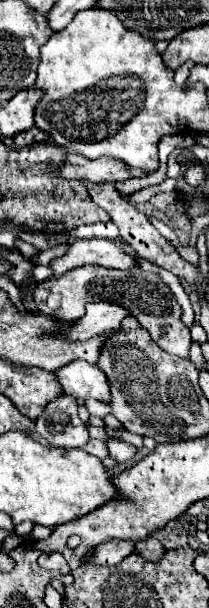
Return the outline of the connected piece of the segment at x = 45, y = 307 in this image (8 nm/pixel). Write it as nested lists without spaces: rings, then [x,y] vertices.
[[[82,266],[74,268],[60,278],[48,278],[40,284],[36,284],[34,290],[34,302],[42,314],[48,314],[62,322],[74,322],[84,316],[84,306],[88,302],[114,302],[122,308],[130,310],[130,314],[136,316],[136,320],[150,332],[152,340],[166,350],[168,354],[186,358],[190,352],[190,330],[180,320],[182,310],[170,292],[170,288],[162,282],[162,278],[156,272],[144,272],[142,268],[132,270],[112,270],[102,266]]]

